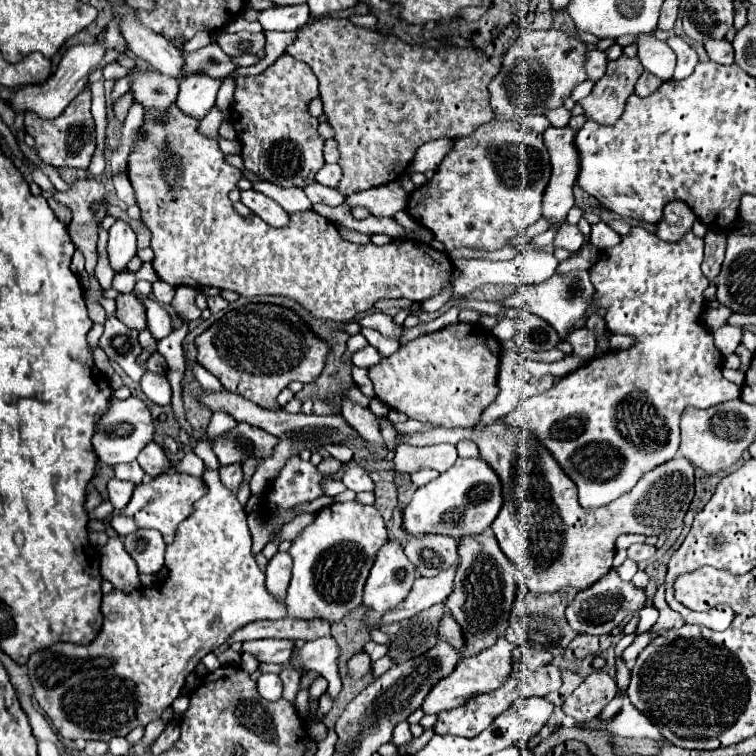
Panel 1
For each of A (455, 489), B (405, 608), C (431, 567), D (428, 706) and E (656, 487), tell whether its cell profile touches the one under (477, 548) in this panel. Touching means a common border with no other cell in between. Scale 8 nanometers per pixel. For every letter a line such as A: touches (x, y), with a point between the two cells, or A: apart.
A: touches (469, 535)
B: touches (453, 583)
C: touches (457, 552)
D: touches (482, 649)
E: touches (500, 549)

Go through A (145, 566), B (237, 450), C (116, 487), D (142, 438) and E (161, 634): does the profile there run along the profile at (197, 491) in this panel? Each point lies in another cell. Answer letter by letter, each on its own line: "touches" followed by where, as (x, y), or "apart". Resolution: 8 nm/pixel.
A: touches (157, 531)
B: apart
C: touches (128, 501)
D: apart
E: touches (185, 518)

